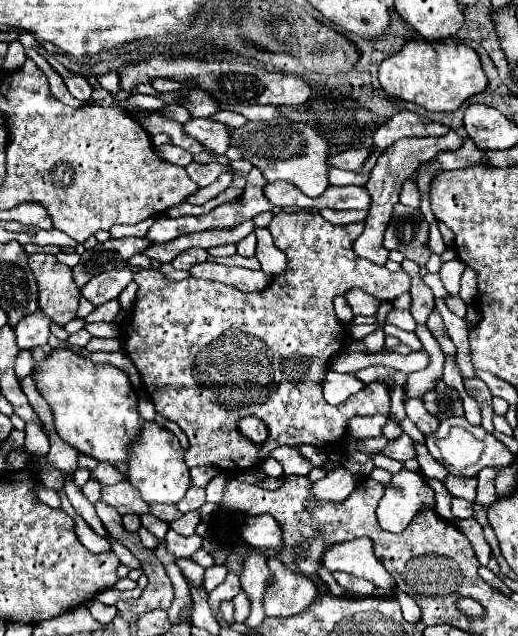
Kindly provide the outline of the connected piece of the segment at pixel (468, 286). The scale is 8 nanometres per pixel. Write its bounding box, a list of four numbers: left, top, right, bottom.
[459,267,477,303]

